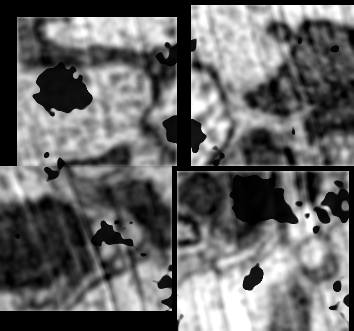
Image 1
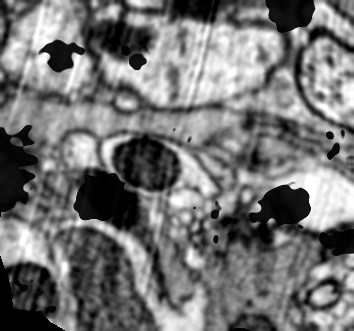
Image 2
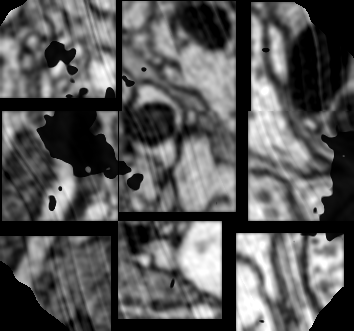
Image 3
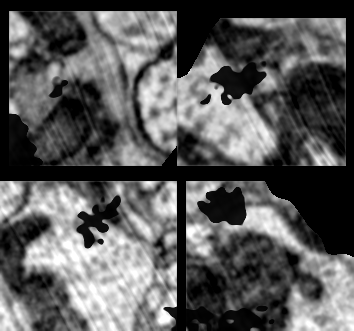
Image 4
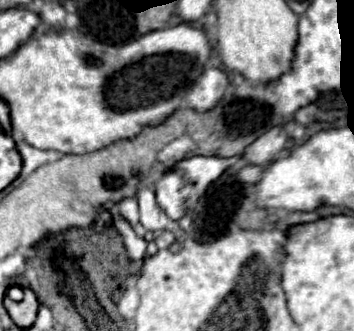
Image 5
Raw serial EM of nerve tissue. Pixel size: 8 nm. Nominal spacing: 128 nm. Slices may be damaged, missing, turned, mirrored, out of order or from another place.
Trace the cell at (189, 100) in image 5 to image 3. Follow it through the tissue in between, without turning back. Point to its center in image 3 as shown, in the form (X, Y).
(171, 74)

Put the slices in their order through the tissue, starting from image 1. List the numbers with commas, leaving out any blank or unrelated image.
1, 4, 5, 2, 3

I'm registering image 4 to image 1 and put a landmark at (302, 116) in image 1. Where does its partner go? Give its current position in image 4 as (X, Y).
(97, 26)

